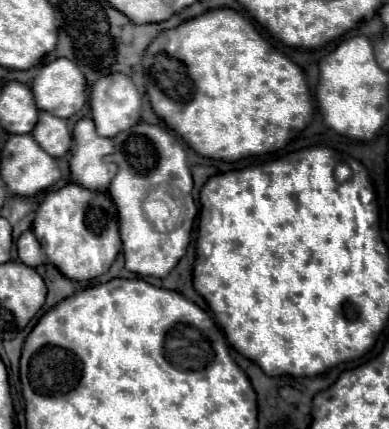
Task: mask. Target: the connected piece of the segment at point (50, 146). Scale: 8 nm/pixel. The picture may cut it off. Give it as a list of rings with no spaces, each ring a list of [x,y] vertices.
[[[40,112],[40,120],[38,120],[32,136],[54,158],[66,156],[72,146],[72,134],[68,132],[66,120],[58,118],[54,114],[48,114],[48,112]]]

